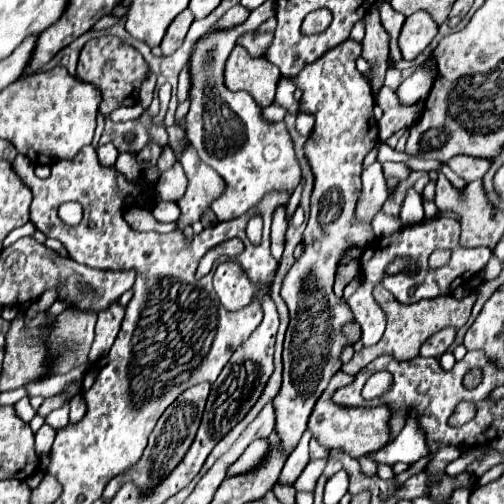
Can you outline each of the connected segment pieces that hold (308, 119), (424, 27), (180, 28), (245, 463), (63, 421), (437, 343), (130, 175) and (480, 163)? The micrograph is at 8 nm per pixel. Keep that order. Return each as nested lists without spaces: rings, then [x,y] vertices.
[[[299,112],[296,120],[296,129],[301,135],[308,136],[314,127],[315,117],[305,112]]]
[[[415,12],[405,18],[405,24],[399,34],[399,50],[403,60],[415,60],[435,38],[437,24],[427,12]]]
[[[187,8],[185,12],[181,12],[181,14],[169,24],[169,28],[167,28],[165,36],[163,36],[163,42],[161,42],[163,56],[173,54],[173,52],[183,44],[183,38],[185,38],[185,34],[187,34],[191,22],[193,22],[193,14],[191,14],[189,8]]]
[[[255,440],[255,444],[251,444],[241,454],[241,458],[229,468],[229,476],[235,476],[237,472],[245,472],[245,468],[253,468],[253,464],[257,464],[261,456],[265,456],[265,448],[269,448],[269,440]]]
[[[67,400],[61,408],[57,408],[53,414],[49,414],[49,416],[45,418],[45,422],[47,422],[55,432],[67,428],[67,426],[69,426],[69,400]]]
[[[443,328],[439,332],[435,332],[433,336],[429,336],[425,340],[425,344],[421,346],[421,356],[433,356],[439,358],[443,352],[449,350],[449,346],[453,344],[457,334],[457,328]]]
[[[133,151],[120,153],[115,163],[116,168],[125,175],[129,181],[138,178],[141,174],[141,169],[136,161],[135,155],[136,153]]]
[[[453,156],[447,166],[459,174],[463,180],[473,182],[477,178],[483,178],[483,174],[489,170],[491,160],[489,158],[473,158],[473,156]]]

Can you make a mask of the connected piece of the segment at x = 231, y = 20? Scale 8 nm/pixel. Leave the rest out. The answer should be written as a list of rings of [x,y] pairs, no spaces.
[[[241,4],[239,6],[235,6],[235,8],[231,8],[213,28],[219,28],[219,30],[227,30],[227,28],[235,28],[235,26],[239,26],[239,24],[243,24],[245,20],[247,20],[247,16],[249,16],[249,10],[247,8],[243,8]]]

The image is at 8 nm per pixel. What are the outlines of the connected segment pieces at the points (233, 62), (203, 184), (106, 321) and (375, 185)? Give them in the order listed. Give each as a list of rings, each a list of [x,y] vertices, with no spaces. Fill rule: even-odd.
[[[235,46],[225,64],[225,86],[231,92],[249,92],[259,106],[269,106],[275,100],[281,72],[265,58],[253,58],[243,46]]]
[[[189,142],[179,156],[179,162],[189,178],[189,188],[179,200],[181,216],[177,220],[177,230],[183,232],[187,226],[197,222],[201,218],[201,212],[207,210],[209,204],[225,190],[225,182],[197,156],[197,150]]]
[[[113,302],[109,308],[99,312],[95,340],[93,340],[93,346],[89,352],[89,362],[95,362],[95,360],[109,354],[109,350],[111,350],[111,346],[121,330],[123,316],[125,316],[125,306],[121,306],[119,302]]]
[[[373,162],[371,166],[363,168],[363,192],[357,206],[357,216],[371,224],[373,216],[381,210],[381,206],[387,200],[387,188],[385,188],[385,176],[379,162]]]

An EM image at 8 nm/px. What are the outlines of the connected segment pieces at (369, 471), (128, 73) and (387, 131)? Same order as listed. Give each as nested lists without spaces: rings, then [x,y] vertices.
[[[337,372],[333,376],[333,380],[329,382],[321,400],[317,400],[317,408],[313,408],[313,416],[309,418],[309,430],[329,450],[345,450],[351,456],[355,456],[359,460],[365,475],[373,476],[377,474],[377,460],[373,460],[371,454],[385,448],[387,444],[391,444],[391,432],[389,432],[391,410],[385,404],[379,404],[375,408],[361,408],[361,406],[359,408],[343,408],[343,406],[335,404],[331,400],[333,392],[339,390],[341,386],[351,384],[353,378],[355,376],[349,376],[345,372]]]
[[[101,36],[89,40],[81,50],[79,64],[77,64],[77,78],[101,90],[103,100],[99,104],[99,110],[103,116],[109,116],[119,106],[135,104],[141,80],[145,80],[147,74],[149,74],[149,66],[145,64],[143,56],[133,46],[125,44],[121,38],[115,36]]]
[[[383,86],[381,92],[377,94],[377,104],[383,108],[383,118],[379,120],[379,138],[387,140],[395,132],[409,128],[413,122],[419,120],[421,106],[411,104],[405,106],[399,102],[399,96],[395,90]]]

